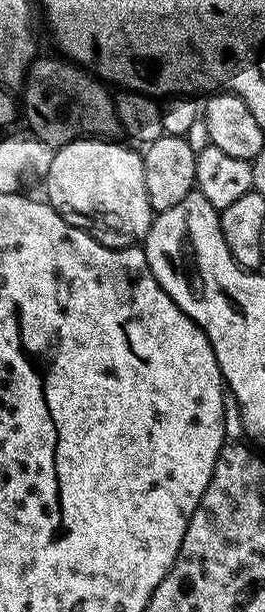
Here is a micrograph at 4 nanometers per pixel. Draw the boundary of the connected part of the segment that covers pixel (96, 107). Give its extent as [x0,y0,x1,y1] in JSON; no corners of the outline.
[23,57,122,149]

